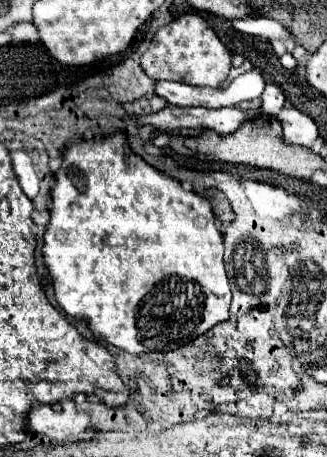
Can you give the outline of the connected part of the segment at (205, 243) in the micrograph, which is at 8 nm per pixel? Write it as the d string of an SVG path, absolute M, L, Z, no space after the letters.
M113 132L99 140L79 140L67 146L61 154L63 162L55 174L55 186L51 190L51 220L43 234L43 264L51 276L55 298L59 306L73 316L75 320L85 320L89 330L95 334L97 340L109 342L129 354L143 354L143 352L169 352L177 350L197 336L205 334L215 324L229 318L229 302L231 302L231 286L223 264L223 236L215 226L215 214L211 204L205 196L195 192L183 190L181 182L159 172L151 164L147 164L141 156L133 154L129 148L127 136L123 132Z

